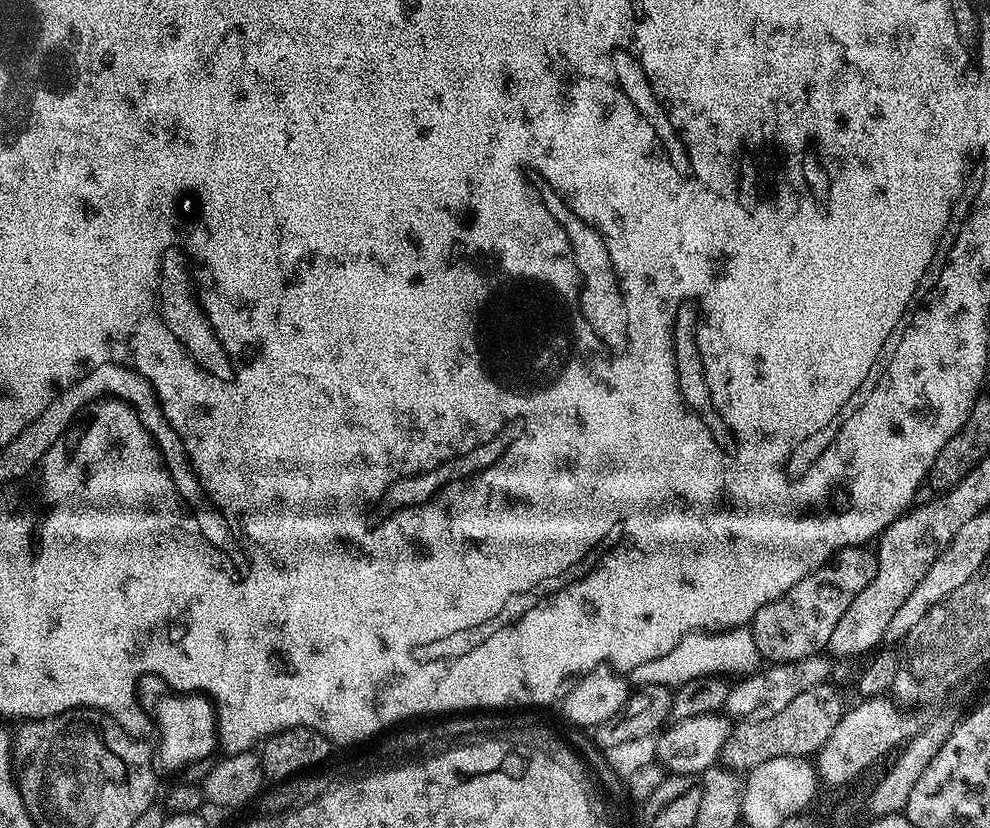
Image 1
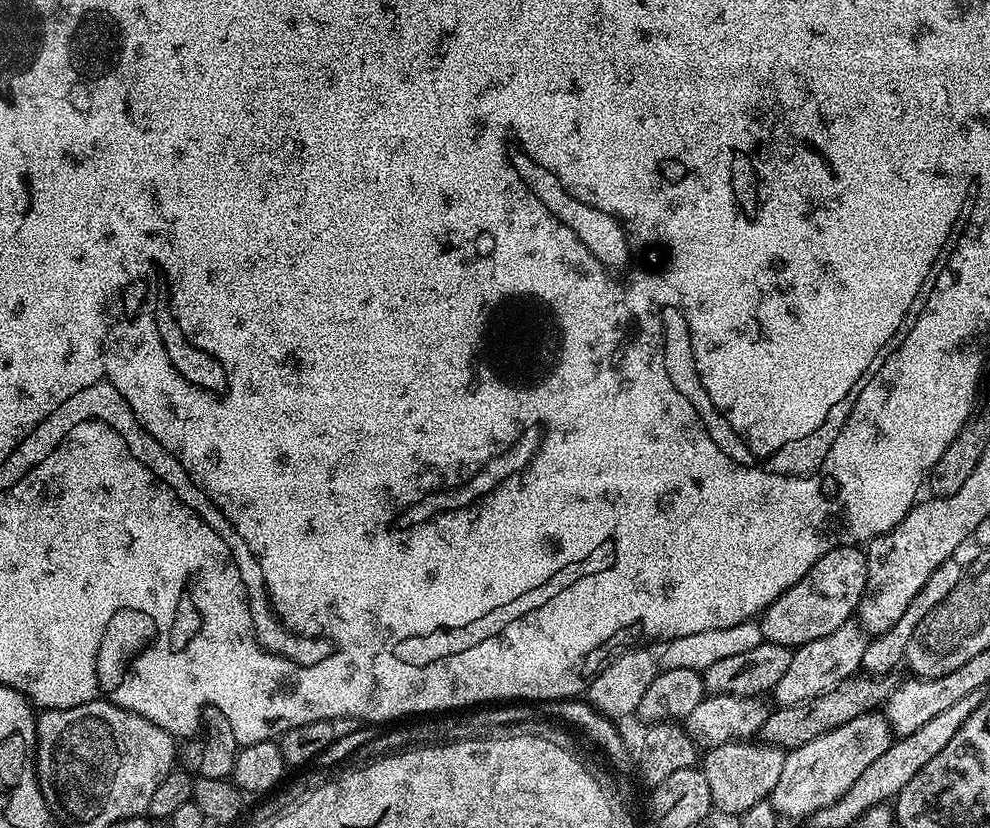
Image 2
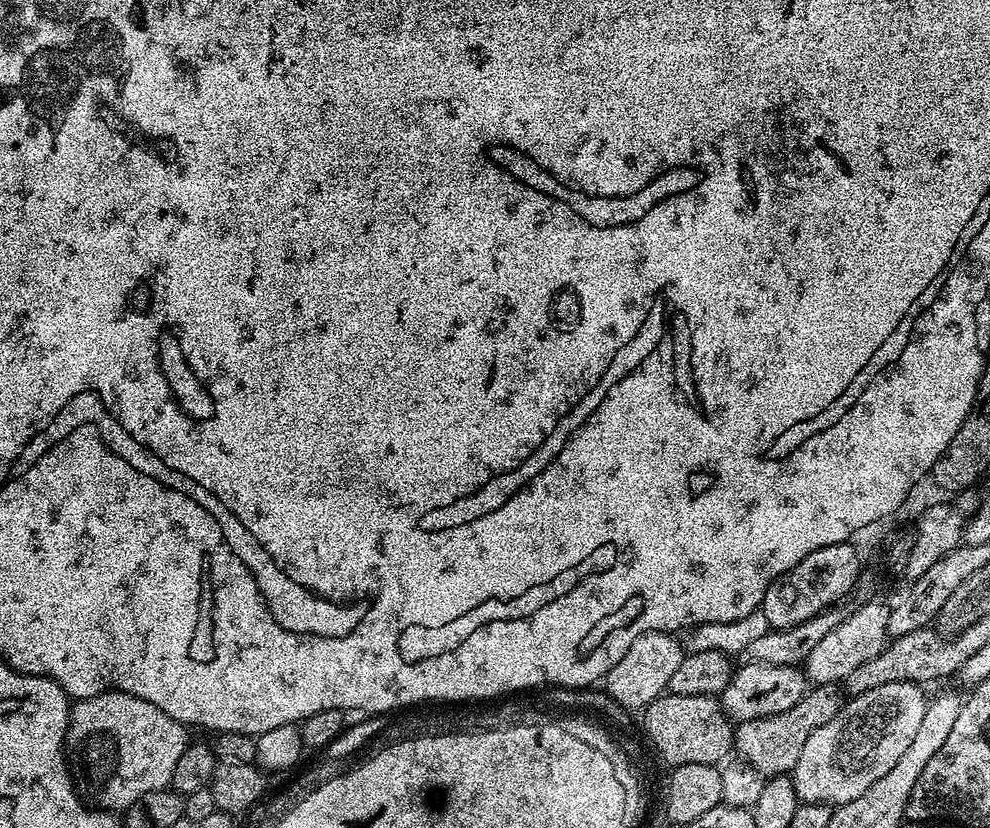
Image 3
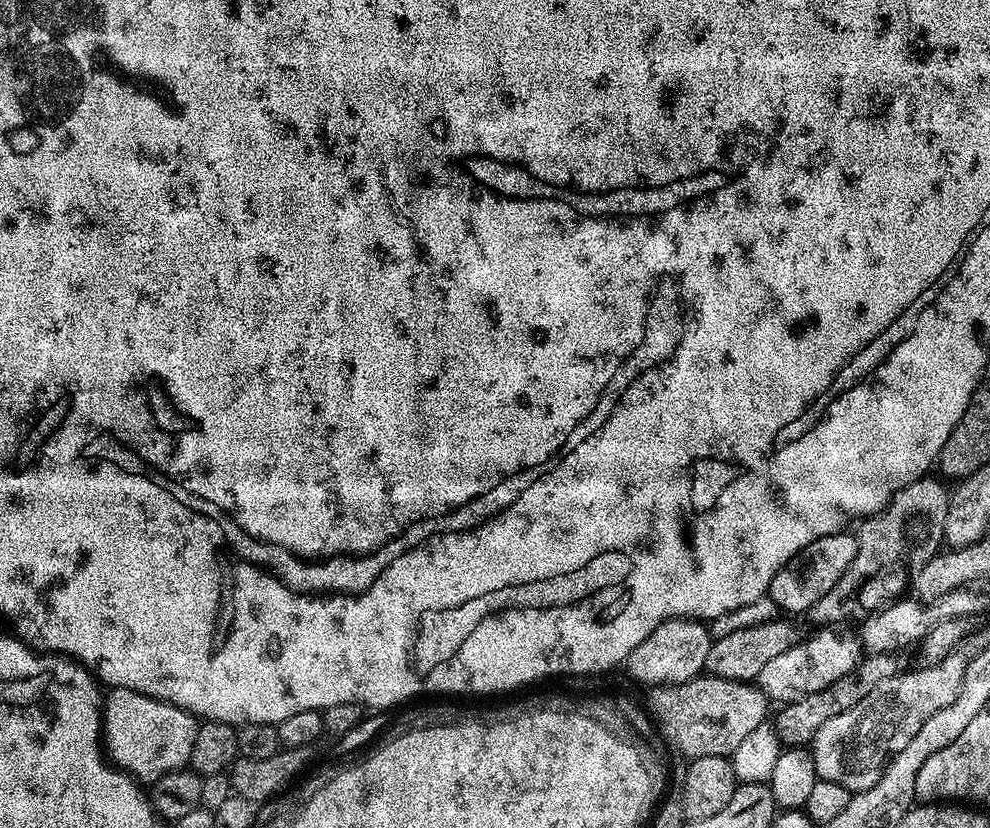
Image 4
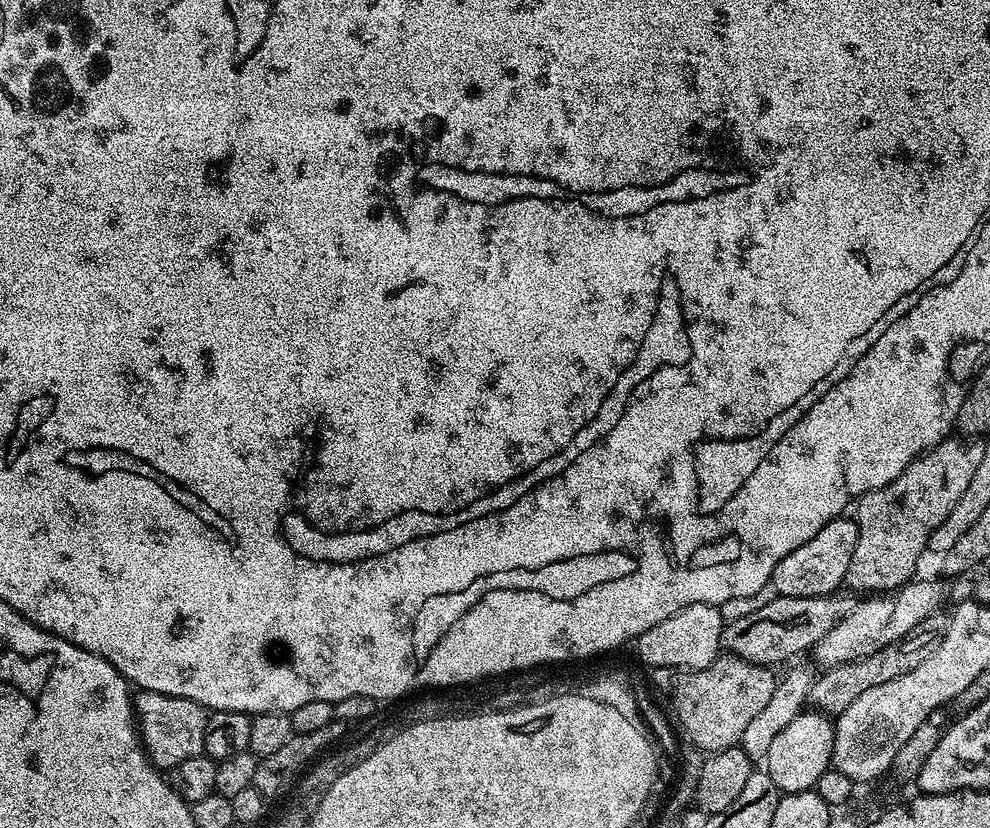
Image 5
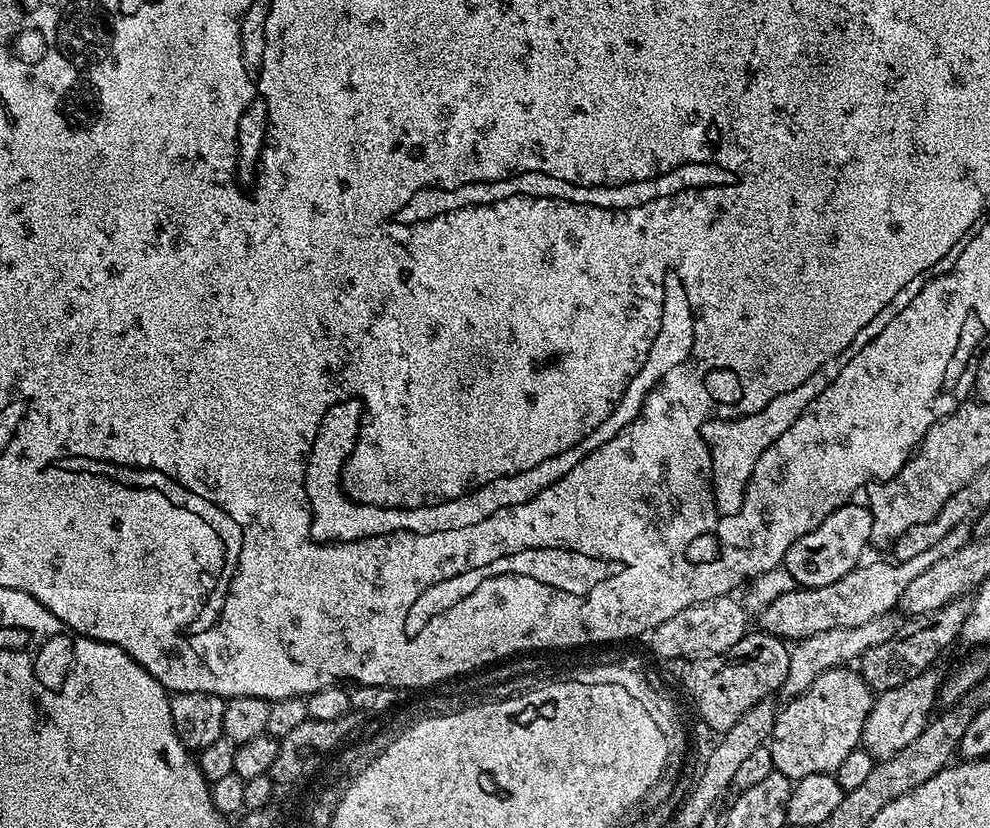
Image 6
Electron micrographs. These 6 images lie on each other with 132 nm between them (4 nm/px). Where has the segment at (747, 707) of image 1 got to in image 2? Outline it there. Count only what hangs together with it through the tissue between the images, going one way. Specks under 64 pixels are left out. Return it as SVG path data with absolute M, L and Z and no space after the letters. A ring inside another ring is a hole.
M855 619L847 620L834 634L826 634L826 638L818 638L814 642L806 642L795 649L790 658L790 668L783 674L782 680L776 684L774 695L776 704L782 708L805 704L808 700L818 698L834 686L847 680L849 676L861 671L860 663L868 645L869 637Z

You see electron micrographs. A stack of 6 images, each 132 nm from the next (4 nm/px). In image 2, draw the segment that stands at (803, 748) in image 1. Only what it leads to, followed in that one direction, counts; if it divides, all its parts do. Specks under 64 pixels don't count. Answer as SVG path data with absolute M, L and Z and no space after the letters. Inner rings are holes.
M857 674L849 676L838 686L824 692L818 698L808 700L805 704L790 706L789 708L777 707L769 711L766 722L760 727L759 739L765 744L772 744L776 748L791 750L850 722L850 718L858 718L862 714L879 709L890 698L895 690L898 680L895 675L870 676Z

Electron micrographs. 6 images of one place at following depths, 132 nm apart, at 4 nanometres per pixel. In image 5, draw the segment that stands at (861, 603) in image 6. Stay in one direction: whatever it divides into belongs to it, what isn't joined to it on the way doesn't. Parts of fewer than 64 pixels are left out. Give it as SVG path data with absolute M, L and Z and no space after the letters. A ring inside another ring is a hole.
M840 594L815 596L814 598L794 598L793 596L777 596L762 610L754 610L754 614L746 614L746 618L731 621L725 627L723 647L731 655L742 658L746 662L777 666L791 656L800 656L811 650L819 640L826 638L838 622L847 615L850 602Z

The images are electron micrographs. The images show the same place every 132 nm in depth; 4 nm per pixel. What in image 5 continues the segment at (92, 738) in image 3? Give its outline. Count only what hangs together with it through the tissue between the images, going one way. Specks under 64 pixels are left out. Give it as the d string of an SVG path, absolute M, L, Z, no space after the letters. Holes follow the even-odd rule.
M140 690L134 696L134 711L138 717L140 738L144 741L144 748L157 768L170 770L178 766L178 762L186 762L186 758L204 755L206 722L210 712L198 702L190 702L186 698L170 694Z

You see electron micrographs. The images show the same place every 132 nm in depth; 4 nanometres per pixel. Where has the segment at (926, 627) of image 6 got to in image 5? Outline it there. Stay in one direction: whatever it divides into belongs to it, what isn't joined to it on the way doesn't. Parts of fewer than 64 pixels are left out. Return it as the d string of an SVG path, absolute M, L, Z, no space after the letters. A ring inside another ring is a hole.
M905 639L903 642L886 646L861 660L846 662L821 671L819 673L821 676L807 687L807 703L813 709L825 714L838 714L846 710L846 706L850 706L850 702L858 698L858 694L870 690L870 686L882 686L882 682L890 682L890 678L898 678L914 670L914 666L918 666L918 662L925 660L930 651L929 645L926 646L922 641L914 639Z

